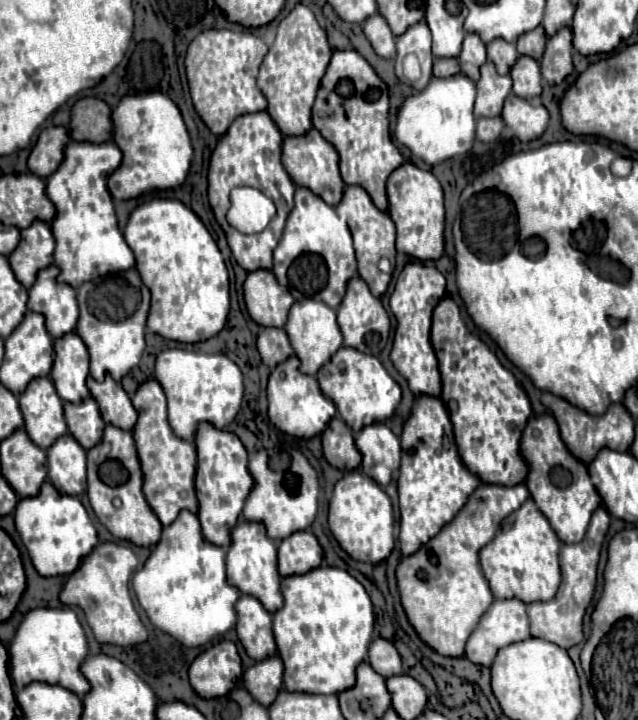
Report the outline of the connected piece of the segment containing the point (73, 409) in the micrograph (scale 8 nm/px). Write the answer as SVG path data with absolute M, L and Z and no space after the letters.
M92 397L80 403L64 403L64 417L72 437L84 447L90 449L102 439L104 421L98 413L98 405Z

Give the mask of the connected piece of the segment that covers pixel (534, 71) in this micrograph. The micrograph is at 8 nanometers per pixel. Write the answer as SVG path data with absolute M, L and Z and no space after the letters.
M520 57L514 67L510 69L510 77L512 77L512 91L518 97L526 97L526 99L534 99L542 93L542 75L540 75L540 65L538 61L534 61L532 57Z

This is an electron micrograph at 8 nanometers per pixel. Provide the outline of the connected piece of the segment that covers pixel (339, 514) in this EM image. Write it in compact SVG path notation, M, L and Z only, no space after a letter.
M362 471L346 473L336 485L328 507L328 525L340 547L356 561L380 563L394 549L394 517L386 491Z

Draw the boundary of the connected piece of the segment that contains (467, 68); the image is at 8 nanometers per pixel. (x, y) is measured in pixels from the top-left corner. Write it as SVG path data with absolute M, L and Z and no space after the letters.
M468 33L462 43L462 51L458 55L458 63L464 75L468 75L472 81L478 81L480 77L480 65L486 63L486 47L480 41L476 33Z

